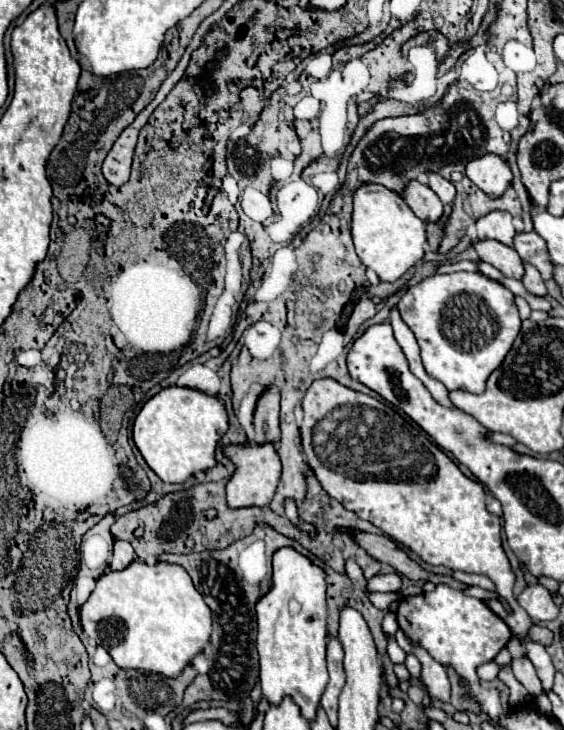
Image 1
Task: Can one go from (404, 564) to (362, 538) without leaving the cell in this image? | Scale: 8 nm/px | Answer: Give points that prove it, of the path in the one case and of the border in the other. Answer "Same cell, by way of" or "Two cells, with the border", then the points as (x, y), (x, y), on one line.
Same cell, by way of (383, 548)

